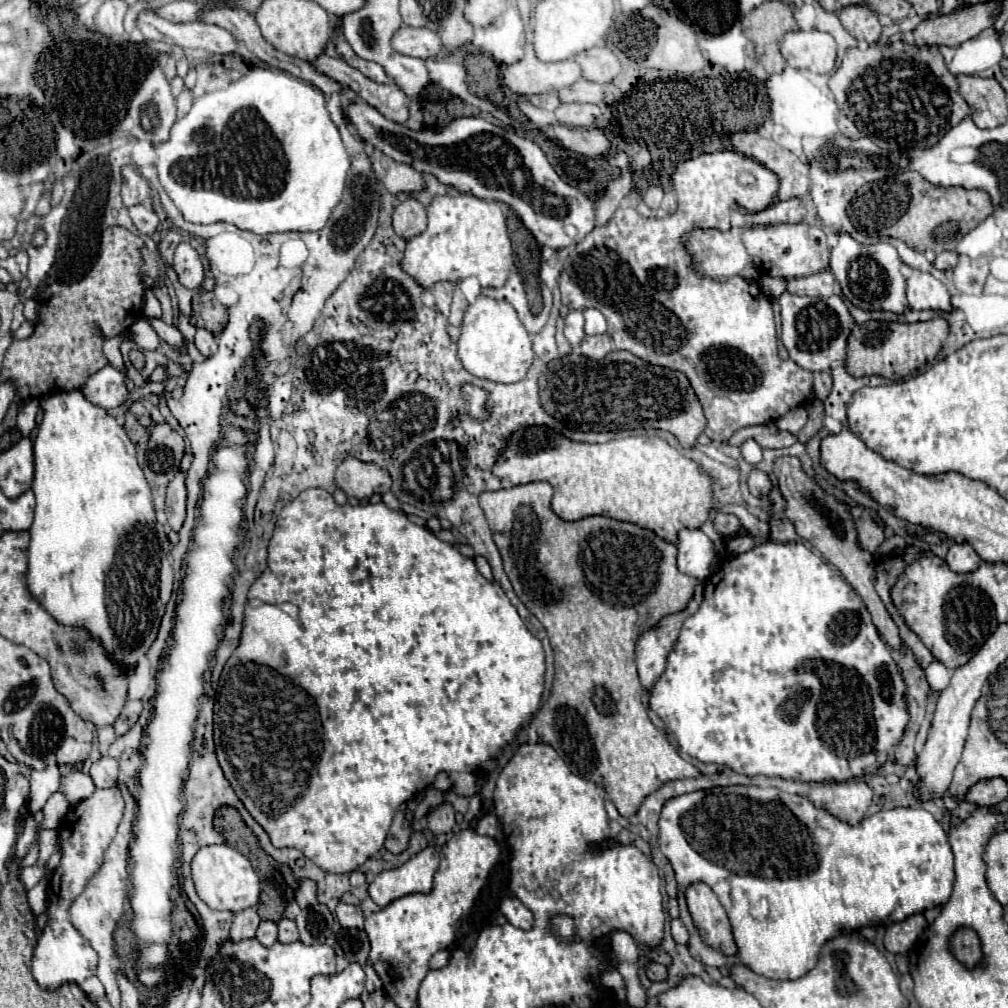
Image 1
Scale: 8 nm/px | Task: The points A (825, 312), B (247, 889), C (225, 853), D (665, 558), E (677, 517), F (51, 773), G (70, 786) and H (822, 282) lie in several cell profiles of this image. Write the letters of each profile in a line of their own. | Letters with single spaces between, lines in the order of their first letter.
A
B C
D
E
F
G
H

